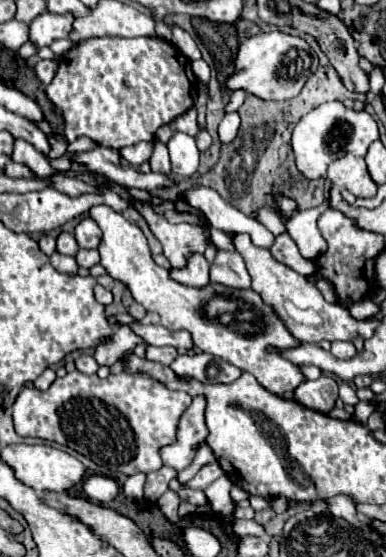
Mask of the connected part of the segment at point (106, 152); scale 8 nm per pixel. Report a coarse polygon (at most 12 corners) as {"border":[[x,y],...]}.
{"border":[[95,146],[73,162],[107,180],[141,190],[171,186],[165,174],[143,174],[119,150]]}

